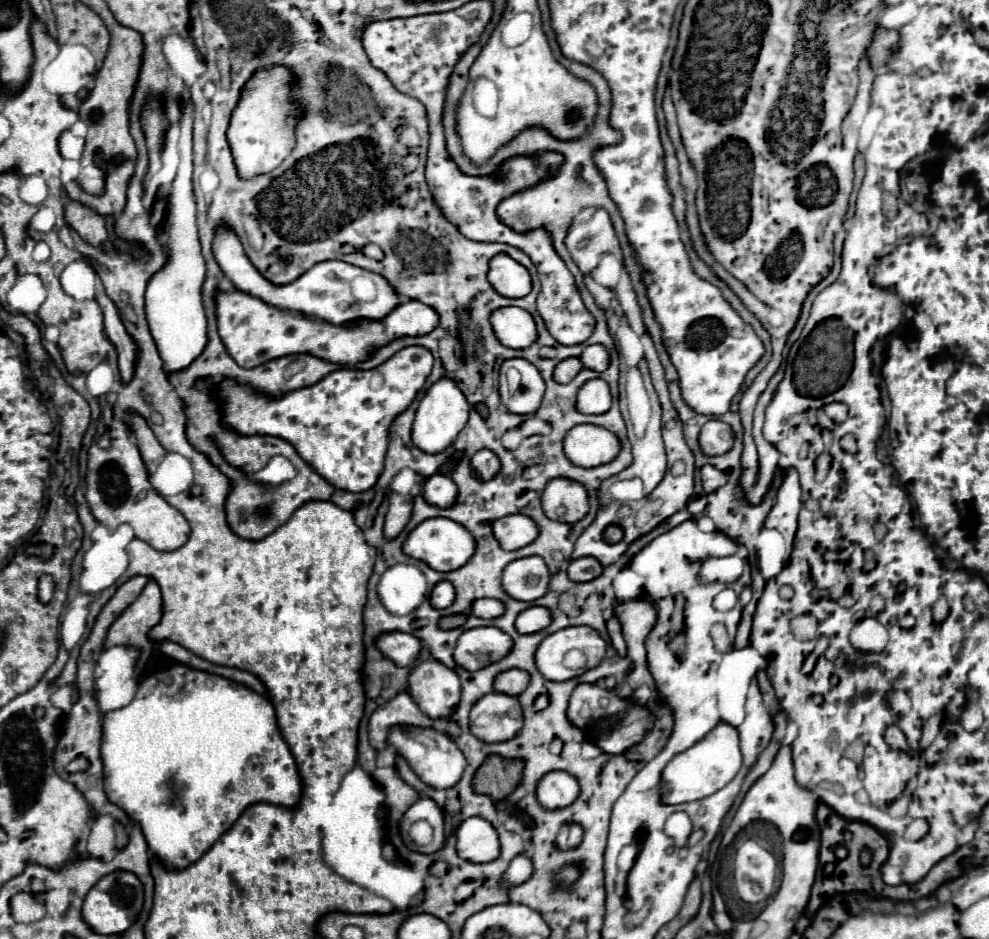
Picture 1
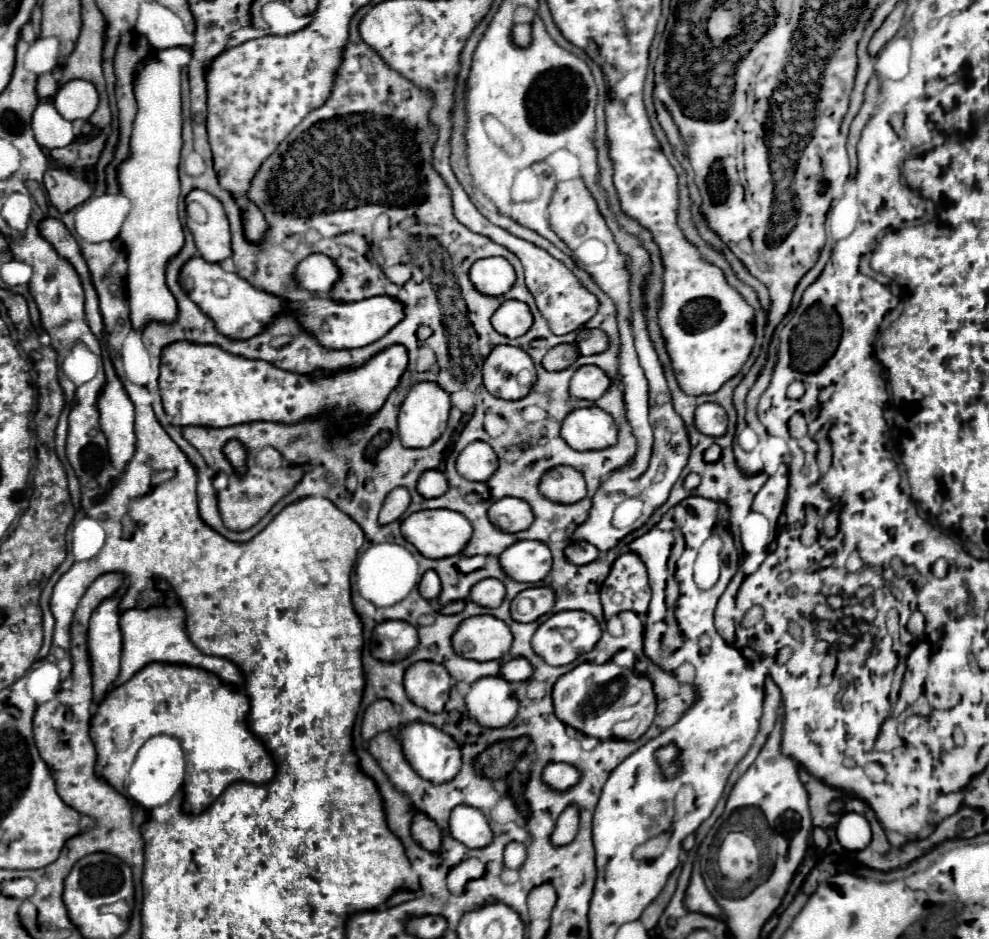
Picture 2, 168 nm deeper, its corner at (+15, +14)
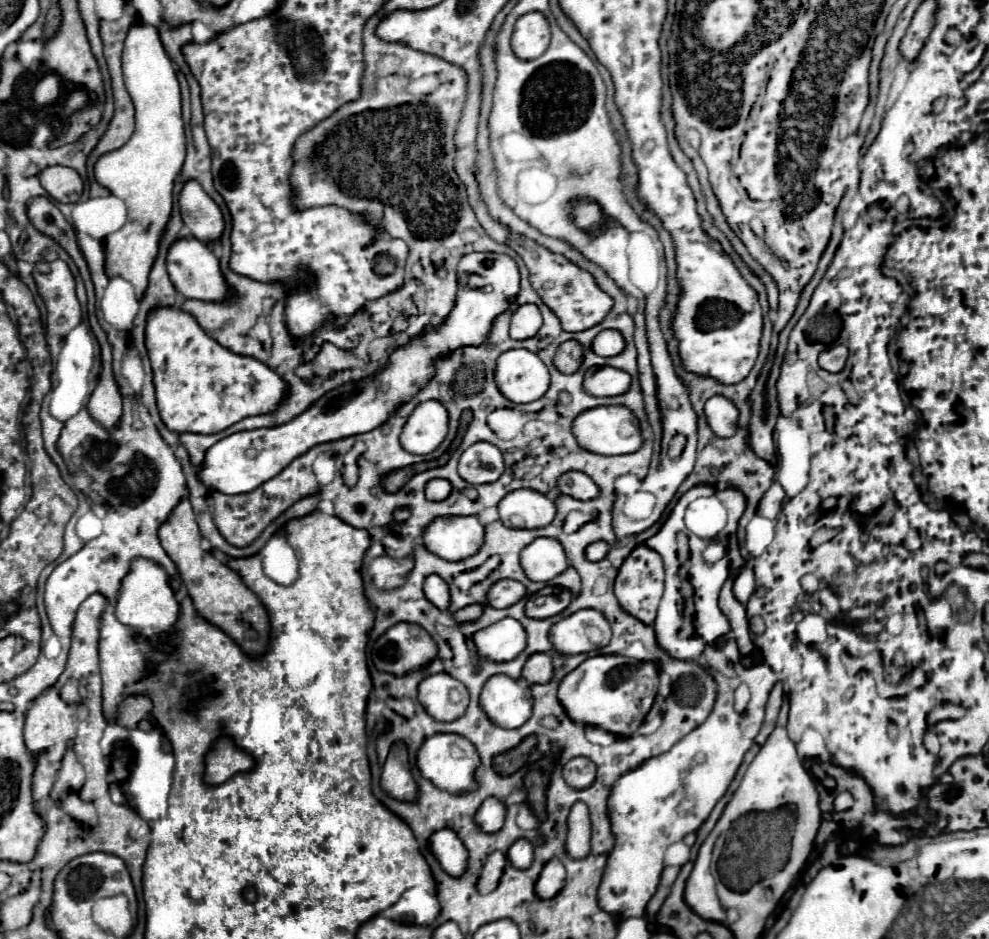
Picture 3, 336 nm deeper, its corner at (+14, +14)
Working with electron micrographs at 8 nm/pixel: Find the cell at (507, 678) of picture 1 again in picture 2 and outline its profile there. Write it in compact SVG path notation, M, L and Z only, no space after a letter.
M516 657L516 659L510 659L502 665L502 671L500 675L506 679L506 681L528 681L534 673L534 667L528 659L524 657Z

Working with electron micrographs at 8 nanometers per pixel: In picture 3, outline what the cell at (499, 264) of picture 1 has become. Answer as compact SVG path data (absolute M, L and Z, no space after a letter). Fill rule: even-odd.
M469 253L461 259L457 273L459 273L457 303L451 315L445 319L445 323L441 323L437 329L429 329L423 337L413 339L409 347L393 351L389 357L389 365L375 377L369 377L363 381L351 381L351 383L341 385L335 391L329 391L293 421L279 427L271 427L271 429L253 429L253 431L233 433L217 441L205 453L203 469L199 471L199 477L203 479L203 483L229 495L249 493L261 483L281 473L295 457L303 455L313 445L373 431L377 425L387 421L387 417L401 403L409 401L433 377L435 357L447 355L453 349L463 347L463 345L483 343L491 327L491 321L501 311L505 311L519 293L517 263L511 257L501 255L501 253ZM471 275L481 275L485 283L493 287L493 291L483 293L479 287L469 287Z

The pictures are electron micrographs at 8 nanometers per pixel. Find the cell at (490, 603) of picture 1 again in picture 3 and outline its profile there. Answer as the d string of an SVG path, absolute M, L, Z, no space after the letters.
M501 579L489 587L487 593L487 605L495 609L505 609L517 603L521 597L525 597L525 587L519 581L513 579Z

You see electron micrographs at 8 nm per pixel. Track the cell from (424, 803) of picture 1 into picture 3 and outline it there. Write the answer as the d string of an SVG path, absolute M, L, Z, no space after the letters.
M441 829L441 831L433 833L429 843L431 843L433 855L437 857L437 861L441 863L441 867L449 875L459 877L465 871L465 867L467 867L467 849L451 829Z

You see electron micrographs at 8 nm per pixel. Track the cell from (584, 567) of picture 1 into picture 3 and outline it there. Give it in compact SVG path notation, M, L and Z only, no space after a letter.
M595 541L595 543L591 543L591 545L585 549L585 557L587 557L589 561L601 561L601 559L607 555L607 551L609 551L609 545L607 545L605 541Z

